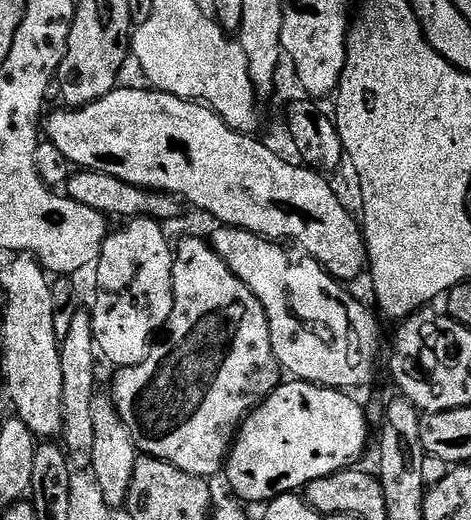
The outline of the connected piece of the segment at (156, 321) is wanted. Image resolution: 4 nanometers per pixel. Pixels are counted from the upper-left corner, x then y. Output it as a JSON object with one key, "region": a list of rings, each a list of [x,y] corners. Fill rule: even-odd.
{"region":[[[151,217],[131,218],[120,230],[109,232],[100,252],[100,259],[94,266],[96,272],[96,302],[90,306],[92,334],[97,350],[115,367],[137,365],[146,359],[154,338],[167,326],[170,311],[174,307],[172,294],[173,246],[168,246],[165,226]]]}

